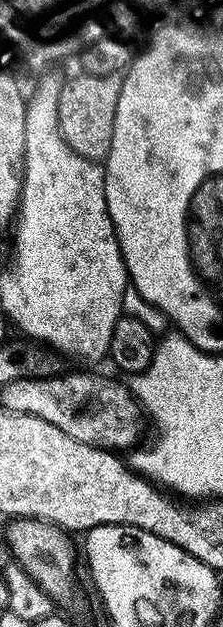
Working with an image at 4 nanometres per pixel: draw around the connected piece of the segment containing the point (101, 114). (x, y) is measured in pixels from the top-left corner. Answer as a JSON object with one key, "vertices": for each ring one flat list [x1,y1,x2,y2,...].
{"vertices":[[80,72,79,77,66,78,61,87,61,95,57,99,57,119,61,127,61,135,65,143,77,153,90,161,102,162,113,143,113,119,117,115,117,99,121,99,121,87,124,74,89,75]]}

